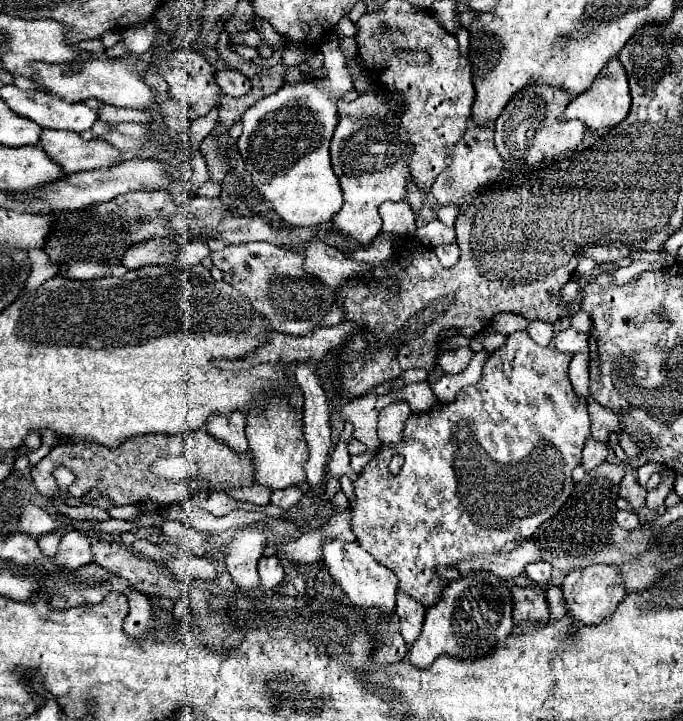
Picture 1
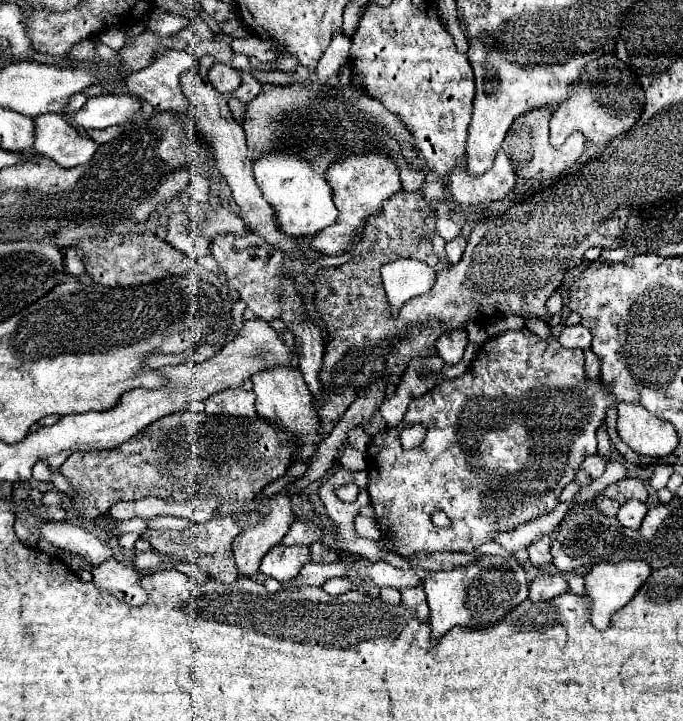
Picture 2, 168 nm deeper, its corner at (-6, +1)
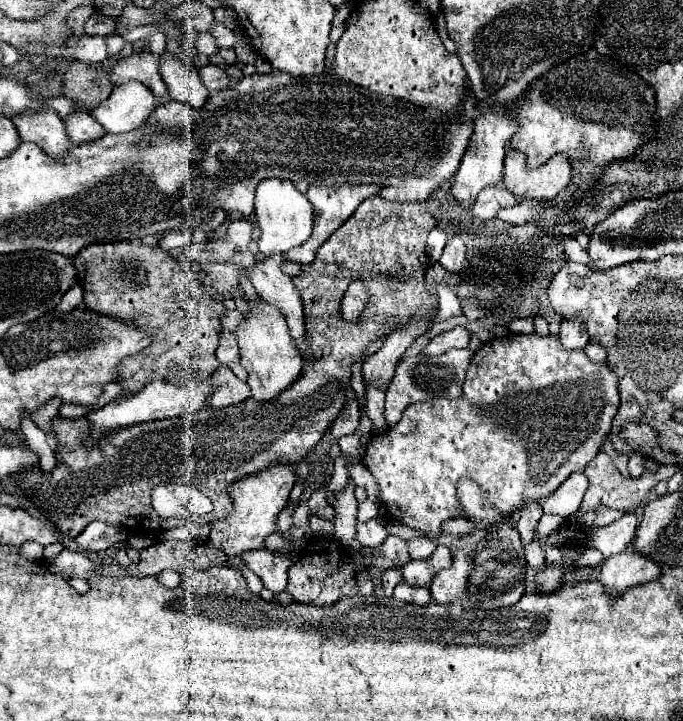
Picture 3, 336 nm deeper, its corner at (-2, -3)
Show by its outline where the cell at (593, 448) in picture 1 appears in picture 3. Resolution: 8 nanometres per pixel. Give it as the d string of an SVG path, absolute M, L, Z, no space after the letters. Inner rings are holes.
M582 472L572 474L558 490L554 490L554 494L550 494L550 498L542 502L542 510L546 514L556 514L562 518L572 516L580 508L586 486L588 486L588 478Z

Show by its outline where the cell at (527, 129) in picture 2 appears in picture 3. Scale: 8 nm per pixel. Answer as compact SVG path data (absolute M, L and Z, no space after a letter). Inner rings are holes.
M510 150L504 160L504 184L518 198L550 200L572 180L572 168L566 156L554 154L544 166L536 170L526 168L526 160L516 150Z

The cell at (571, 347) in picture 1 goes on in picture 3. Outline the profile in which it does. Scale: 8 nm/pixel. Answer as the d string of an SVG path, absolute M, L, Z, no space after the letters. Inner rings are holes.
M568 318L562 320L562 328L560 328L560 342L564 348L574 350L574 348L584 348L588 344L588 334L586 334L586 326L580 318Z

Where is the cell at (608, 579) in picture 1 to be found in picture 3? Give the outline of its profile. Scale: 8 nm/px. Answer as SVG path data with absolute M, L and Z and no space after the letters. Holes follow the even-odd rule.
M626 548L616 556L610 556L600 566L602 584L616 592L624 592L632 586L652 582L654 576L658 578L658 574L660 574L660 566L656 562L650 562L650 558L630 548Z

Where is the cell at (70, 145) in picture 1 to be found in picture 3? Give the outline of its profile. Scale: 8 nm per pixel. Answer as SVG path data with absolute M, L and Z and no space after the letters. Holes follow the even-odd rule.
M42 110L42 114L22 114L22 118L10 118L22 134L22 142L34 142L46 150L52 158L64 158L72 148L66 136L64 124L54 110Z

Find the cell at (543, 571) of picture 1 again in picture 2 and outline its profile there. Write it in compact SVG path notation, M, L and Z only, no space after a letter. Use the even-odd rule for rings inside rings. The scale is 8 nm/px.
M542 536L538 542L534 542L530 548L528 548L528 560L534 568L544 568L544 566L550 566L552 564L552 554L550 554L550 542L552 542L552 536Z

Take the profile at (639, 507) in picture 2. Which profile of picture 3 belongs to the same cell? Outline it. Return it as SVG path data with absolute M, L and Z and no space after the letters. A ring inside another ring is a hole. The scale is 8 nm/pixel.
M624 514L620 520L604 526L604 528L590 528L586 530L586 546L598 548L604 558L610 558L612 554L622 552L636 534L636 514Z

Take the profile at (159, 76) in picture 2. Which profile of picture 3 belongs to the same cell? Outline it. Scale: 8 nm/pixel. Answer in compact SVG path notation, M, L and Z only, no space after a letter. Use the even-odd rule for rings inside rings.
M150 52L120 58L110 68L110 80L114 84L122 84L126 80L138 80L138 82L150 86L150 90L158 98L164 98L164 94L166 94L166 86L158 72L158 56L150 54Z

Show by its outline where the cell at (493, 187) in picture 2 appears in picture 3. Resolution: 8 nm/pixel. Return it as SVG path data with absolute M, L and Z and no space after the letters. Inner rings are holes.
M496 184L496 186L488 186L484 188L474 206L472 206L472 212L478 216L478 218L484 218L484 220L494 220L498 210L502 208L510 208L517 203L517 198L514 194L510 194L502 184Z

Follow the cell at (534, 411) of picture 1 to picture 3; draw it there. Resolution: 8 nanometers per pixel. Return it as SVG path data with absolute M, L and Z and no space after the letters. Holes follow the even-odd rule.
M508 334L508 336L492 338L492 340L484 342L482 348L474 354L474 358L470 362L470 368L468 368L468 374L466 374L466 380L464 380L462 388L464 388L464 392L456 400L436 398L436 400L430 400L430 402L418 402L418 404L406 406L406 410L402 412L402 418L400 418L398 424L394 424L388 430L372 436L372 440L368 442L368 448L366 448L366 456L364 456L364 464L374 474L376 482L380 484L380 500L382 500L382 506L386 506L386 510L388 510L386 522L404 524L404 526L410 526L414 530L422 530L432 540L440 536L442 522L446 522L448 518L462 516L460 502L456 498L456 482L462 476L468 476L476 484L480 484L488 492L488 498L494 506L498 506L502 512L512 514L514 510L520 510L530 500L542 500L542 498L550 496L572 472L582 472L586 468L586 464L602 450L602 444L604 444L604 440L608 438L608 432L610 432L610 422L612 422L614 414L618 412L618 406L620 406L618 378L614 378L614 372L610 370L608 362L602 362L602 364L600 362L590 362L590 358L586 358L584 350L566 350L558 342L556 336Z

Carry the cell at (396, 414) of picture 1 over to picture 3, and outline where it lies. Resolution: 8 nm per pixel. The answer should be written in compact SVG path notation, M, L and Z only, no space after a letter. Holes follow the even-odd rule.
M468 348L464 350L448 350L442 356L410 356L404 362L398 364L396 374L386 390L386 422L388 426L394 426L404 408L412 402L426 402L430 398L458 398L462 396L462 382L466 378L466 370L470 366L472 352Z

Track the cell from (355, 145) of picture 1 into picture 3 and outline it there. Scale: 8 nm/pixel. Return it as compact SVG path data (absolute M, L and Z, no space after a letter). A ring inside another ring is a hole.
M344 184L344 186L310 186L308 192L306 192L306 196L310 198L310 202L312 202L312 206L314 206L314 230L312 230L312 236L310 236L304 244L300 244L300 246L288 250L288 252L282 254L282 256L284 256L288 262L310 264L310 262L314 260L316 250L330 238L330 234L336 232L336 230L348 220L348 216L352 216L354 210L356 210L366 198L376 196L378 192L380 192L380 186L350 186L350 184Z

